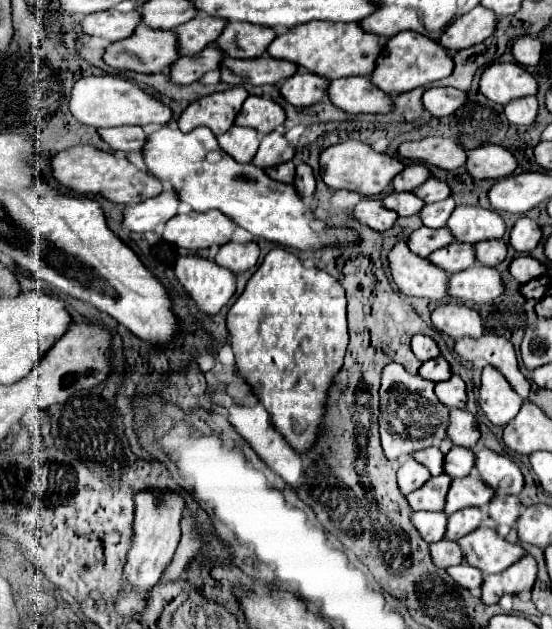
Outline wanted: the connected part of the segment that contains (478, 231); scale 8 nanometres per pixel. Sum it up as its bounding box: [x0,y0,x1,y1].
[445,205,505,243]

